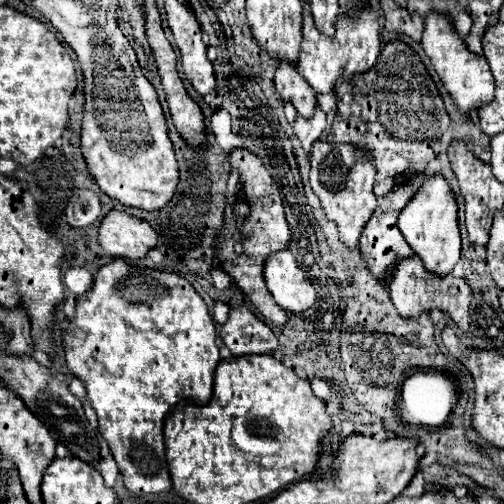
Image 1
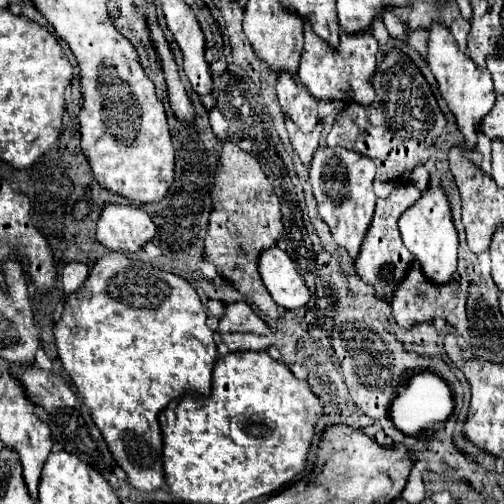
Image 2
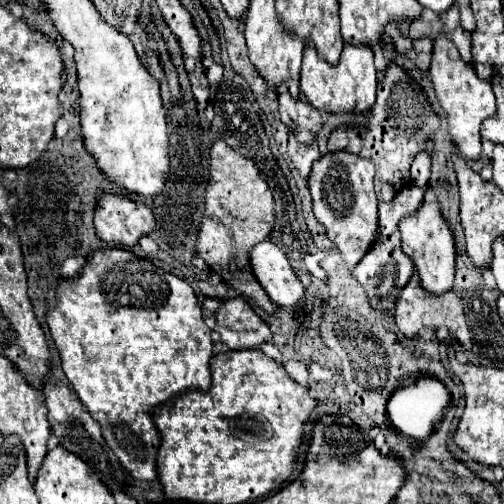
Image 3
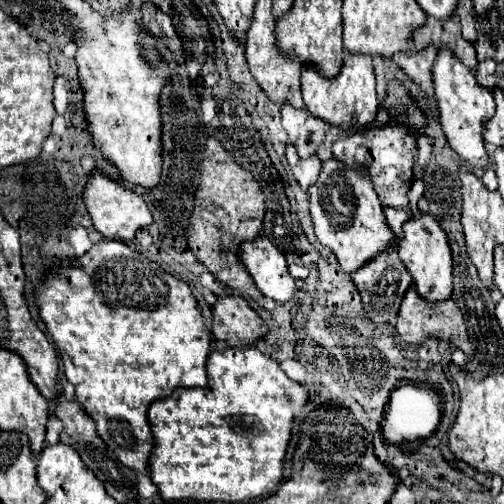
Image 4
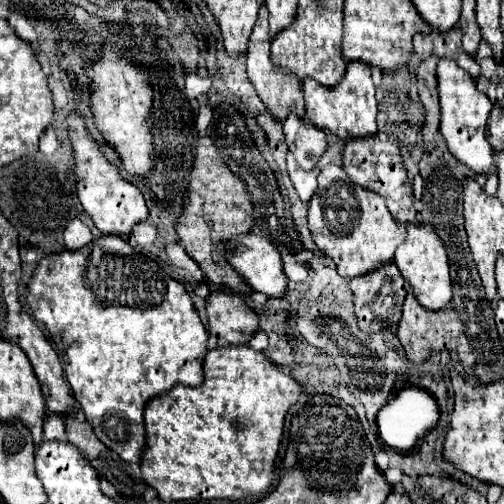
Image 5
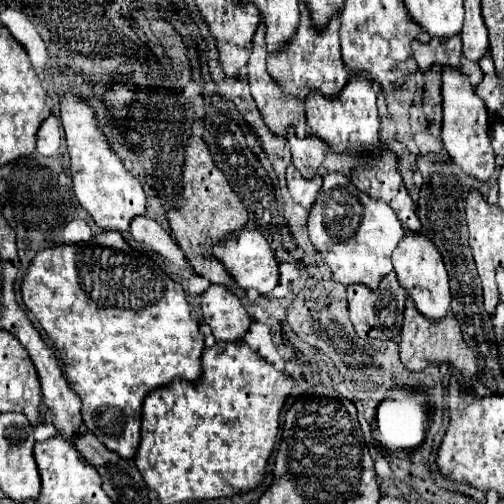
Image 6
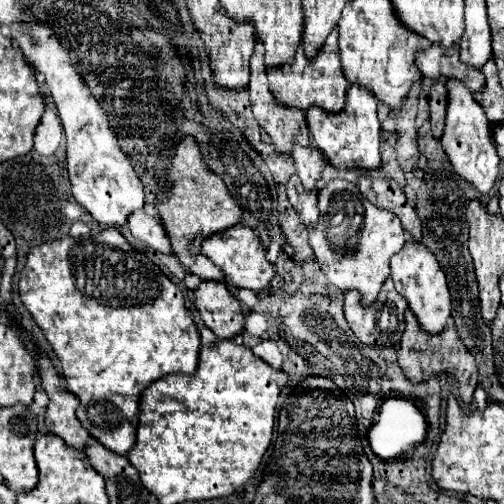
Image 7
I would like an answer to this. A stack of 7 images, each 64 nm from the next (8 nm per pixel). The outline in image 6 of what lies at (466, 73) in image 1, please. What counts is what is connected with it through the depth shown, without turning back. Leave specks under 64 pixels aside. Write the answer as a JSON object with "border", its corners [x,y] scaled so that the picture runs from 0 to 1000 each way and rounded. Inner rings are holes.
{"border":[[[877,135],[877,222],[881,222],[877,282],[885,302],[925,345],[944,349],[952,357],[972,357],[972,349],[980,345],[980,313],[984,313],[968,270],[972,230],[952,190],[944,190],[937,167],[929,167],[921,143],[897,143],[897,135]]]}

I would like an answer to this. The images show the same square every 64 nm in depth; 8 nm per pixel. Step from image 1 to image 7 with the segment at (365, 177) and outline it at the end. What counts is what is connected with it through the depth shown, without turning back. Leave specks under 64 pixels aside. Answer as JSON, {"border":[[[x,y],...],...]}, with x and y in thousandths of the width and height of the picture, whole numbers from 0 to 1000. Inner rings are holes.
{"border":[[[683,353],[655,357],[631,381],[631,413],[635,437],[611,452],[611,476],[639,540],[675,575],[690,579],[706,571],[718,583],[718,599],[738,603],[762,552],[774,544],[774,508],[786,504],[806,476],[794,433],[742,409],[714,385],[706,365]]]}

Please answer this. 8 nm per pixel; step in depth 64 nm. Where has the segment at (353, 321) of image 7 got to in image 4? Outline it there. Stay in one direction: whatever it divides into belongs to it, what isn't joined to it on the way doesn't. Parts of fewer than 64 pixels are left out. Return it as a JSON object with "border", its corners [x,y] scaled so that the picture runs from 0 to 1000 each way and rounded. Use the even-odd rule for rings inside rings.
{"border":[[[762,409],[762,425],[766,425],[766,444],[770,444],[770,452],[778,452],[778,464],[782,464],[782,476],[770,488],[770,500],[754,500],[754,508],[746,508],[746,516],[734,516],[730,524],[722,524],[722,532],[710,532],[706,540],[698,540],[698,556],[710,567],[722,611],[742,643],[782,639],[798,587],[810,575],[810,567],[817,563],[817,548],[810,548],[802,524],[794,524],[794,512],[790,512],[790,484],[798,476],[798,444],[810,437],[810,421],[802,421],[798,413]]]}

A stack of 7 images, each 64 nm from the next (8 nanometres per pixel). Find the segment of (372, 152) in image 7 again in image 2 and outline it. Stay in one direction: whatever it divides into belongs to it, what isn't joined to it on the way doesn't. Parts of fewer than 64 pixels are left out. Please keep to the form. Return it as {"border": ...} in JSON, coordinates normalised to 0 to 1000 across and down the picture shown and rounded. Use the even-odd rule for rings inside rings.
{"border":[[[611,40],[603,44],[603,99],[599,99],[599,115],[595,115],[595,135],[591,135],[591,159],[611,175],[611,183],[623,190],[623,194],[655,194],[655,198],[706,198],[714,206],[734,206],[742,198],[742,179],[738,179],[738,147],[746,139],[746,107],[750,107],[754,91],[750,91],[750,79],[742,75],[738,67],[738,56],[734,63],[722,63],[722,71],[683,71],[683,63],[675,63],[675,87],[671,95],[667,91],[655,91],[651,83],[635,79],[635,71],[623,67],[619,52],[611,48]]]}

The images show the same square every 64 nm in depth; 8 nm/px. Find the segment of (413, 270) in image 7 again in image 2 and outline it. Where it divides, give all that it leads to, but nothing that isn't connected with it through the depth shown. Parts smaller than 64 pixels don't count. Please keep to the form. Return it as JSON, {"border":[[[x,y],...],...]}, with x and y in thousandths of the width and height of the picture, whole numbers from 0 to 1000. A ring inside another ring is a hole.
{"border":[[[877,369],[845,373],[833,397],[825,397],[825,405],[794,429],[790,452],[798,464],[802,488],[821,504],[821,512],[837,528],[837,540],[857,560],[881,563],[897,556],[905,540],[905,524],[909,524],[909,460],[905,460],[897,421],[893,421],[893,397]]]}

